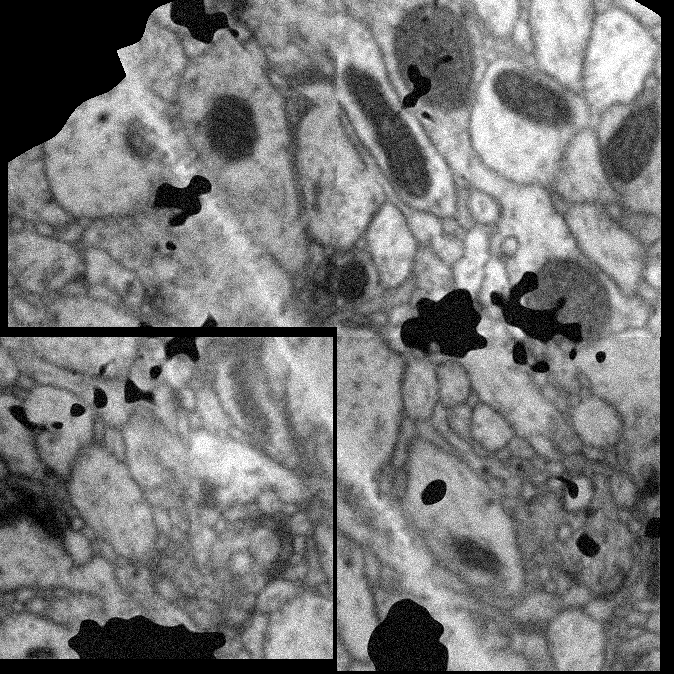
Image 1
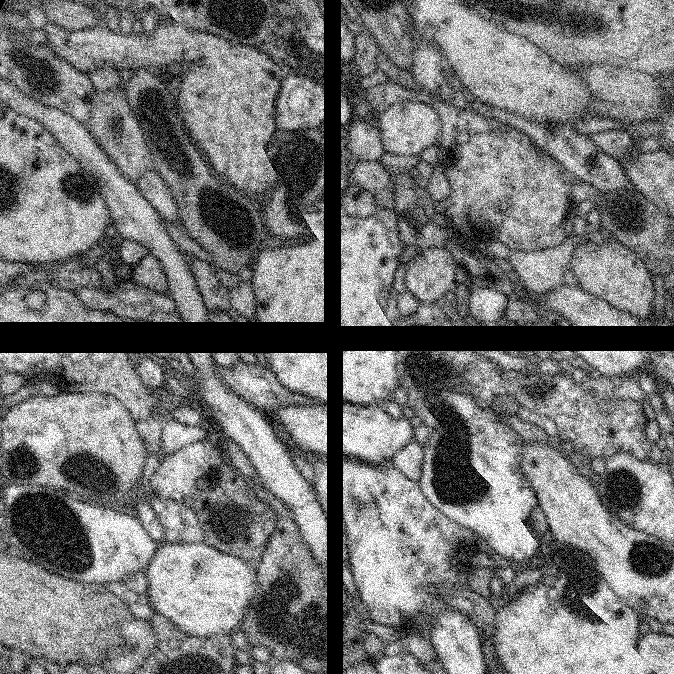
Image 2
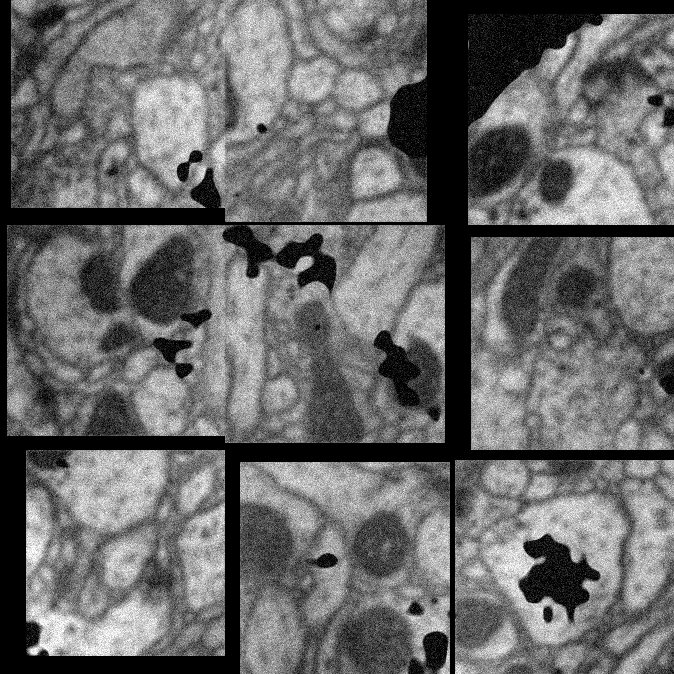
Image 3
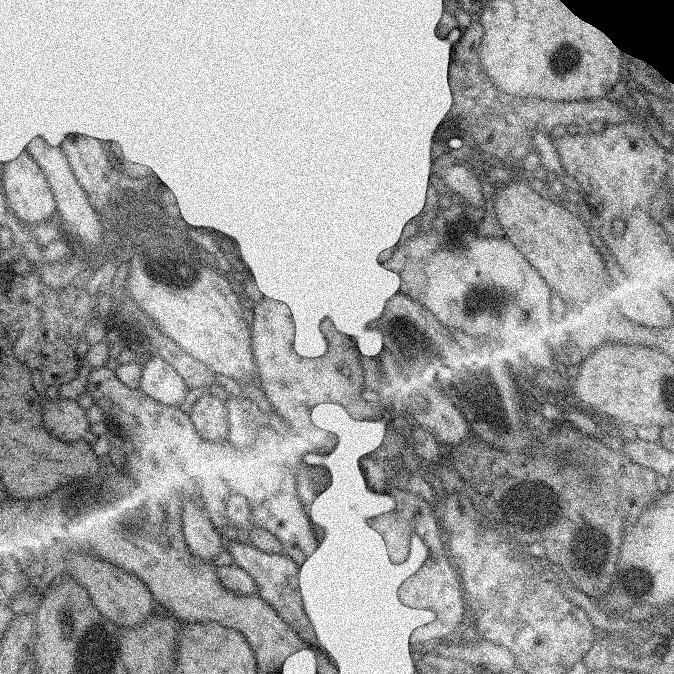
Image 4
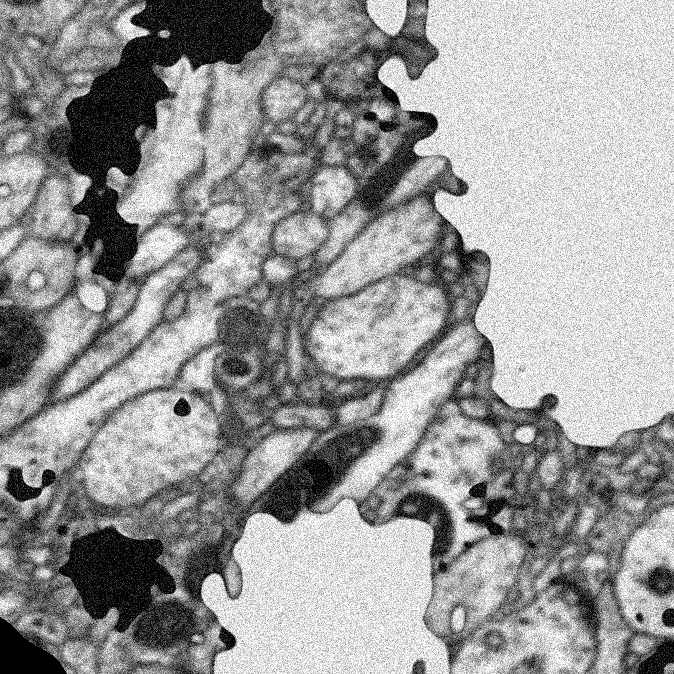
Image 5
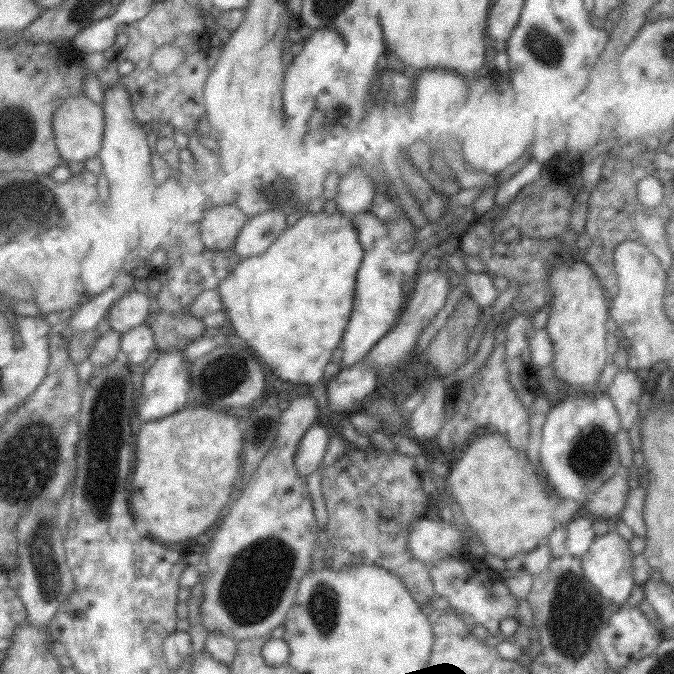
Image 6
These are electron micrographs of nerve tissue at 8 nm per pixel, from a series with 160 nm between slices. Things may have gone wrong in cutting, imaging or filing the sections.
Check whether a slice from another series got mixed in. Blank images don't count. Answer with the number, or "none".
none

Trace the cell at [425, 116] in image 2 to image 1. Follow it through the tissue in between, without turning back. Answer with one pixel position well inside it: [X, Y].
[468, 272]

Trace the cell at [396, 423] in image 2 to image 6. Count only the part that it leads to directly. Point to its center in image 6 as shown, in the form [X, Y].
[377, 295]

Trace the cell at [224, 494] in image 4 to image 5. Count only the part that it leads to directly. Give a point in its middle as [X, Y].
[225, 217]

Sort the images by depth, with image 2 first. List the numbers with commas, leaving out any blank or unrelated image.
2, 3, 6, 1, 4, 5

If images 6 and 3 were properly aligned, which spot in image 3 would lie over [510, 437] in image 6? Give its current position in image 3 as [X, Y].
[84, 257]

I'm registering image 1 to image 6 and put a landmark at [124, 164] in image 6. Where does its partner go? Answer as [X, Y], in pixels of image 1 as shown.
[549, 429]

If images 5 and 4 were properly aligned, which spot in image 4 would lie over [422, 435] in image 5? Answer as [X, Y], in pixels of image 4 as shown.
[411, 295]

